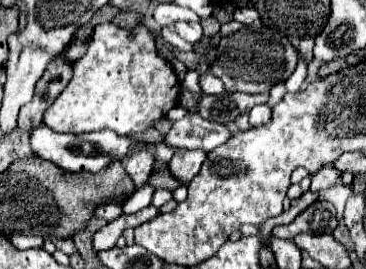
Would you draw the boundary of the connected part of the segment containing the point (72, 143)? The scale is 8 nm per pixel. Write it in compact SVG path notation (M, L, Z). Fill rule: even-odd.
M45 124L33 128L29 132L29 144L35 156L45 158L57 166L61 166L67 172L101 172L107 168L113 160L123 160L127 152L133 146L139 146L139 142L131 138L121 138L111 130L99 130L99 132L89 132L89 134L59 134L47 128Z

